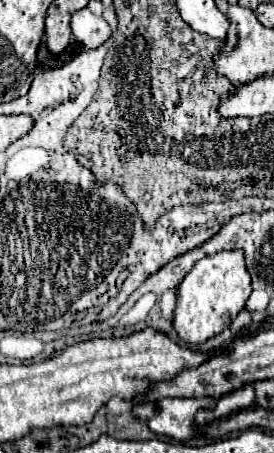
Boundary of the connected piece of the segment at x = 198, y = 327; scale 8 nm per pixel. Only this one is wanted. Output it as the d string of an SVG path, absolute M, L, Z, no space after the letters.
M240 248L198 260L178 286L178 302L174 310L174 328L178 336L190 344L202 344L222 332L244 308L252 292L250 282L244 252L240 252Z

